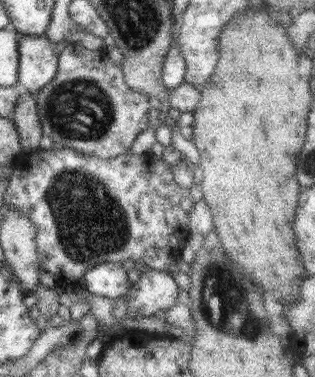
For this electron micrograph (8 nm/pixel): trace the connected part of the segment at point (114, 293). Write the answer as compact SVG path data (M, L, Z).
M109 262L83 274L83 285L90 292L107 299L112 299L113 302L129 294L129 280L127 280L127 271L123 269L121 262Z

